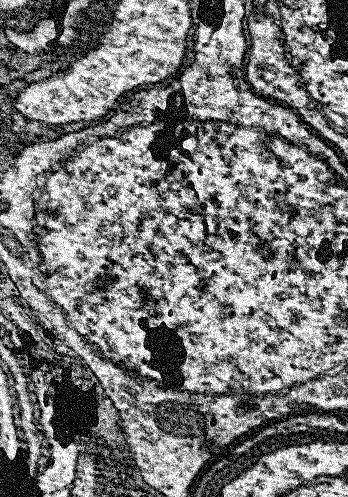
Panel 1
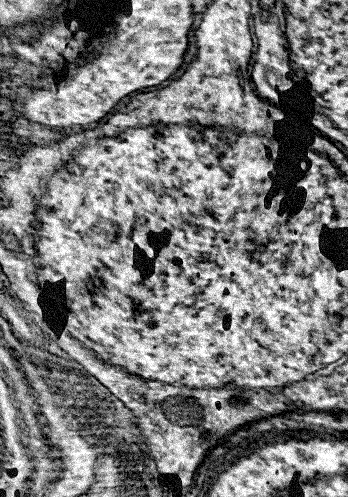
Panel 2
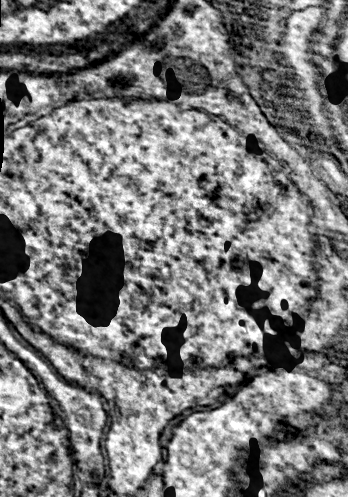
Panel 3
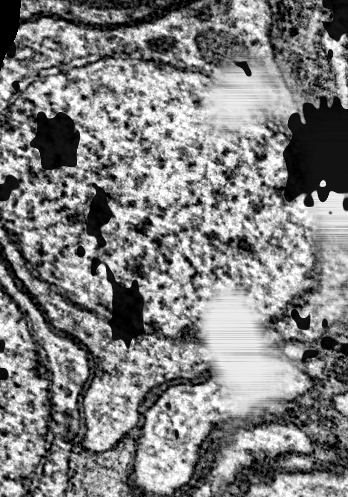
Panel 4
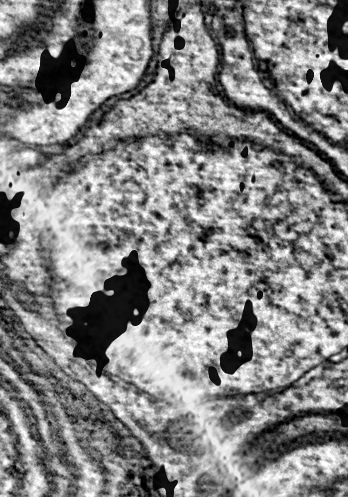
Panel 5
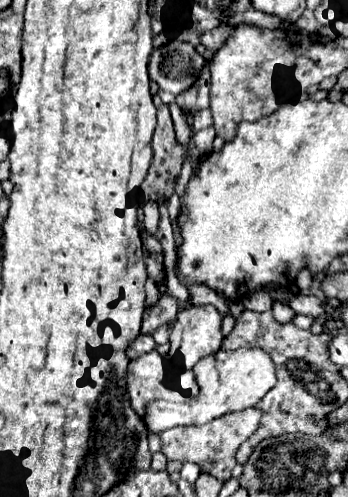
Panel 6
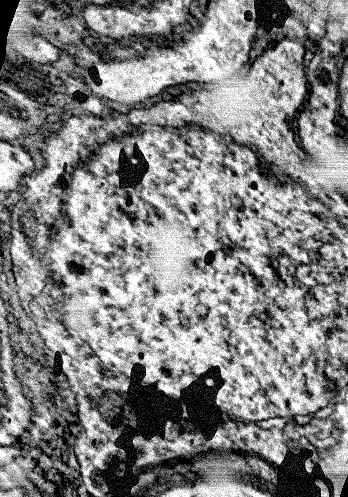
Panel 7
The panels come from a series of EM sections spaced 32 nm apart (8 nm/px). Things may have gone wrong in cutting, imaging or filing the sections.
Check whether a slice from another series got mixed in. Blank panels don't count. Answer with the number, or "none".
6

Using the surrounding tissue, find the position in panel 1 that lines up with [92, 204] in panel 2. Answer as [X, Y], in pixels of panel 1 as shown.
[95, 209]

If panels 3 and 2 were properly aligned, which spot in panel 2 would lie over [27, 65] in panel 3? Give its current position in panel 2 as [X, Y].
[334, 421]

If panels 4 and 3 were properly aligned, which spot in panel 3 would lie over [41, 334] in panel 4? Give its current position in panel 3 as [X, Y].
[51, 385]

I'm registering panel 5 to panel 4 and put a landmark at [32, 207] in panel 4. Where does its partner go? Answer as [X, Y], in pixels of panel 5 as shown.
[318, 220]

